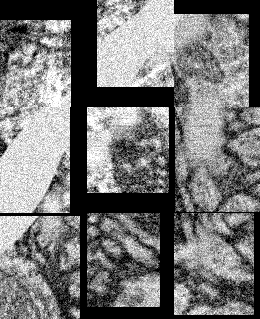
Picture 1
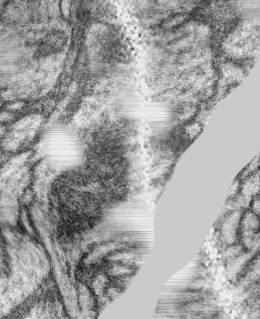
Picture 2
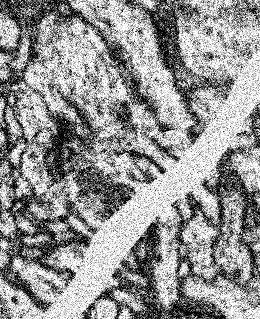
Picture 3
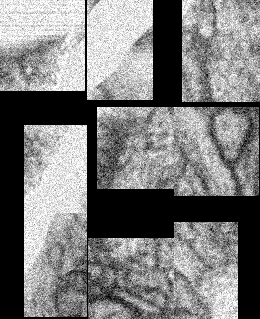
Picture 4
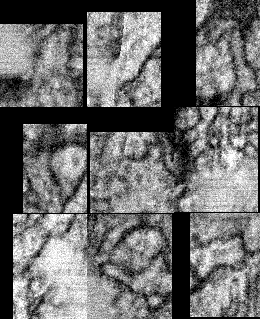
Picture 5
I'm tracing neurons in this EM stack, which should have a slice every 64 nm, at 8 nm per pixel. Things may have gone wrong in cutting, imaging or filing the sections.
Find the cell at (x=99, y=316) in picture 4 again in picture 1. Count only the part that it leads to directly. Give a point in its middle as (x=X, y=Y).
(x=74, y=252)

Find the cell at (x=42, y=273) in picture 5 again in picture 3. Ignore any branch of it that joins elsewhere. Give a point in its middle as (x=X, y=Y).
(x=199, y=235)

